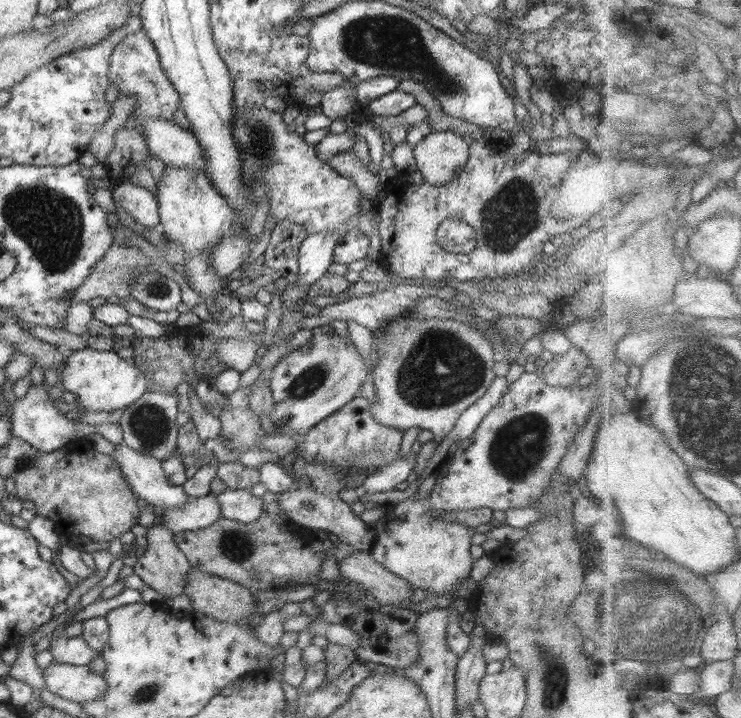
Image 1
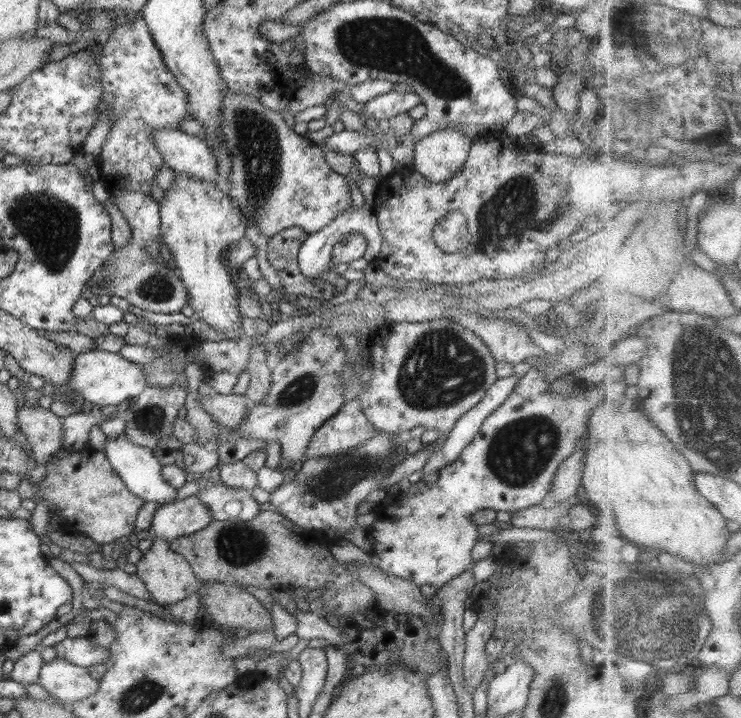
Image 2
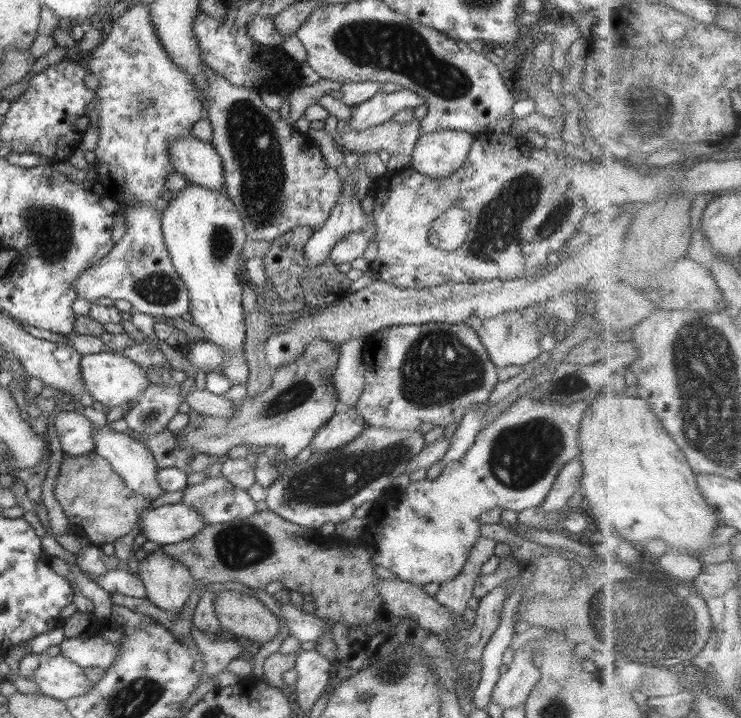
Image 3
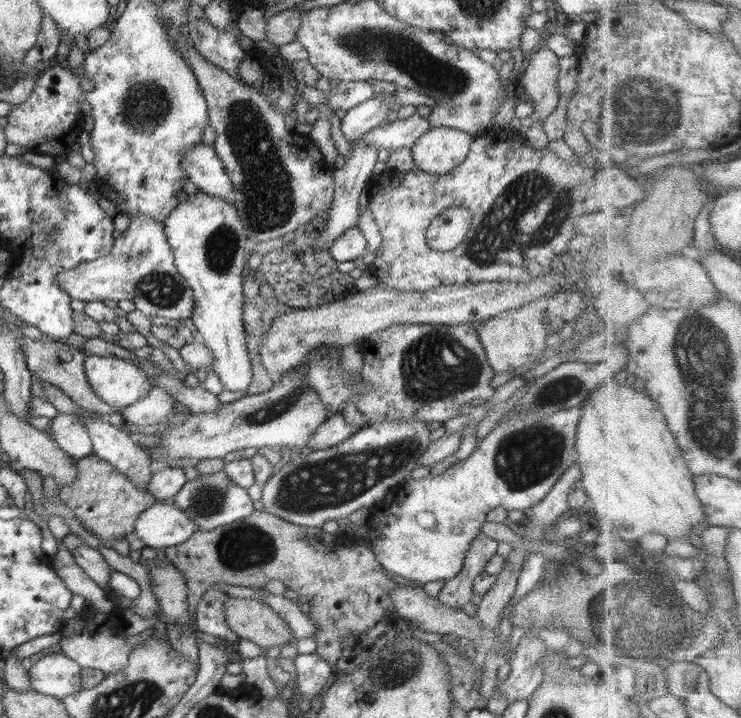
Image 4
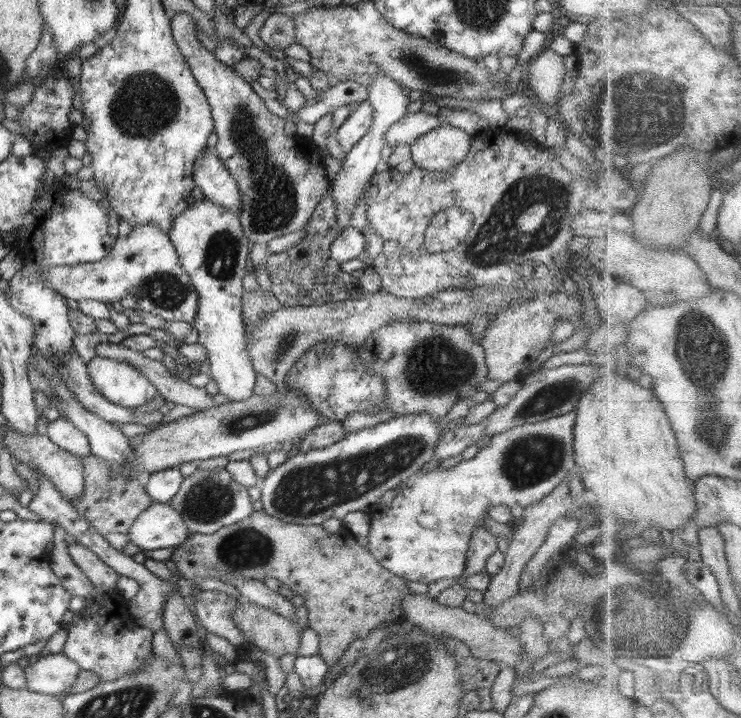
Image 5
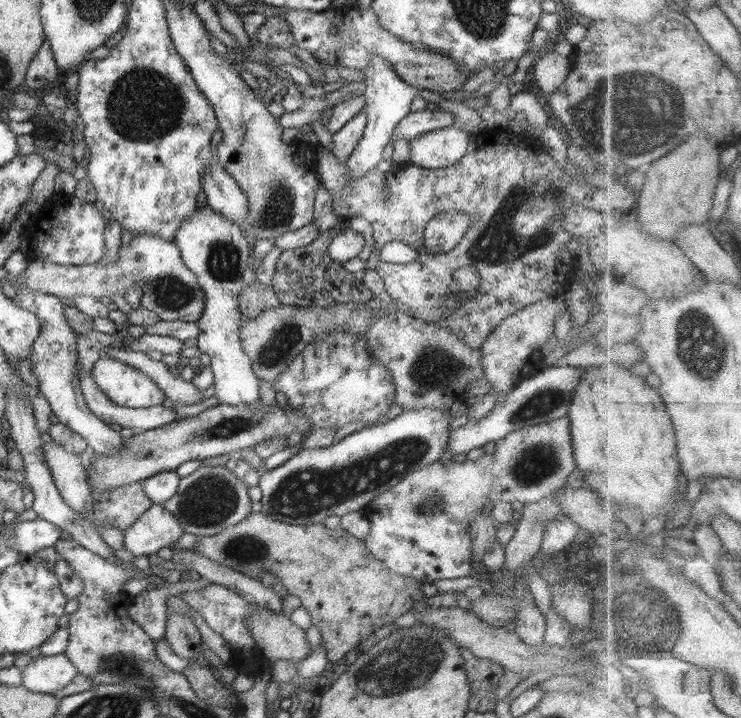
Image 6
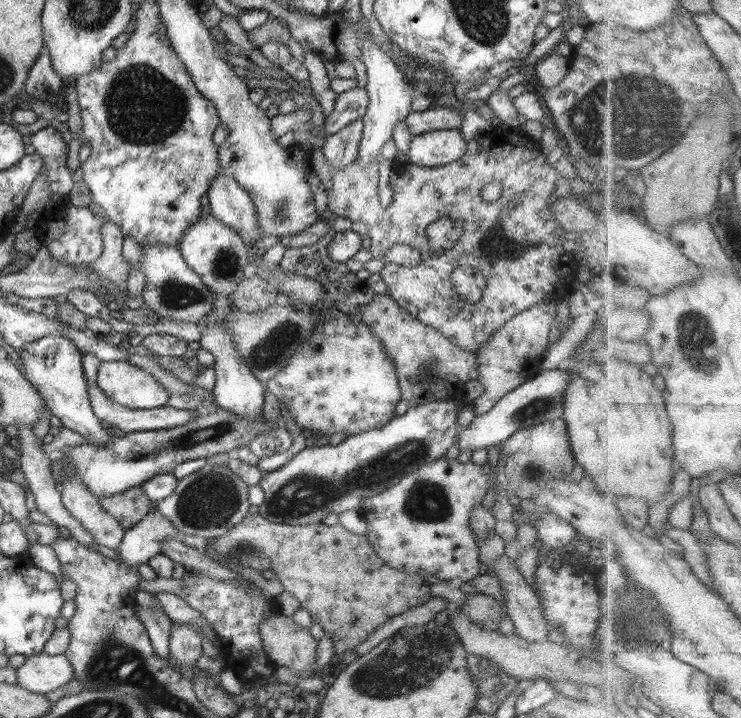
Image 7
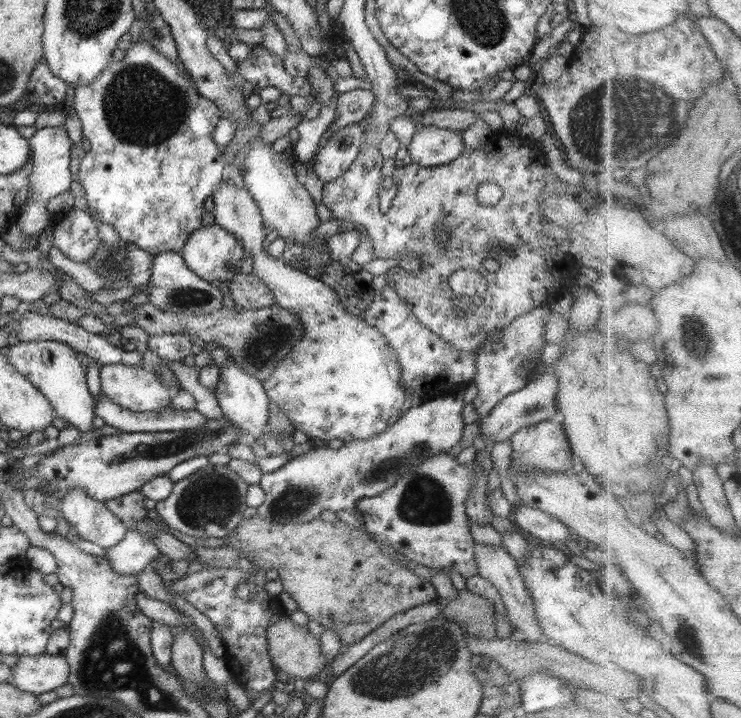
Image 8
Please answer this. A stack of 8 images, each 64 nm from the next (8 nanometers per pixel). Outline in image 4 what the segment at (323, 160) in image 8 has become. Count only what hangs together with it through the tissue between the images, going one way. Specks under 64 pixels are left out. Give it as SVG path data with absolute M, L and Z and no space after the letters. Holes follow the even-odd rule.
M370 98L367 102L347 111L346 116L341 120L341 130L346 141L352 144L370 130L380 127L380 123L395 120L392 111L388 111L384 106L382 98Z

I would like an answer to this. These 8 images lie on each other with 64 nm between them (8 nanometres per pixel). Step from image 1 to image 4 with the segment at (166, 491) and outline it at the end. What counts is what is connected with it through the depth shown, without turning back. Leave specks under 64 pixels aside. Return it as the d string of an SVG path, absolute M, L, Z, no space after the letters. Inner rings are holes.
M79 409L76 416L87 426L93 444L93 454L108 461L118 472L125 474L130 482L146 490L154 473L149 452L137 445L131 435L107 420L84 417Z

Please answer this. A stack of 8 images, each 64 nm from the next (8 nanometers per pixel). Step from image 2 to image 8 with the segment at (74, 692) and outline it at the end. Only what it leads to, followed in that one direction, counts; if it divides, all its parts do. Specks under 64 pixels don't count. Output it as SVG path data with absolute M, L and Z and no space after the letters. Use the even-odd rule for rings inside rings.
M62 654L20 657L11 669L10 683L17 689L35 695L60 688L68 682L70 674L70 665Z

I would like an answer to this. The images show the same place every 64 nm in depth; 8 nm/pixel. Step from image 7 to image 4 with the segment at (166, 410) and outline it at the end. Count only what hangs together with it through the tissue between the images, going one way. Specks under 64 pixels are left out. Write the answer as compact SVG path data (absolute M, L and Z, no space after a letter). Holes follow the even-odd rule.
M29 337L21 338L21 349L27 361L26 366L28 366L33 378L36 377L40 382L44 381L52 384L52 386L56 386L58 390L62 390L64 394L68 394L81 409L98 412L107 419L117 409L102 402L95 395L90 383L88 383L83 365L86 354L76 347L68 347L68 351L72 353L72 359L66 362L58 358L58 352L64 348L60 342L57 343L56 341L33 340Z

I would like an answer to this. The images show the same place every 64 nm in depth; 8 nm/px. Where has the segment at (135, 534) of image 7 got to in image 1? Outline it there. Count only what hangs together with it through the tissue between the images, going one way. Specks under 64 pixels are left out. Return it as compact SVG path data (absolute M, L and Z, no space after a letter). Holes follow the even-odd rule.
M190 496L183 506L164 510L161 525L169 528L174 534L185 530L198 530L214 524L221 517L221 504L216 497Z

